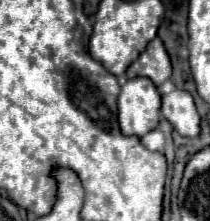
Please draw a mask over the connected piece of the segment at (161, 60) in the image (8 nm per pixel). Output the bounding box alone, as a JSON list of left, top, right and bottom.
[138,36,172,86]

